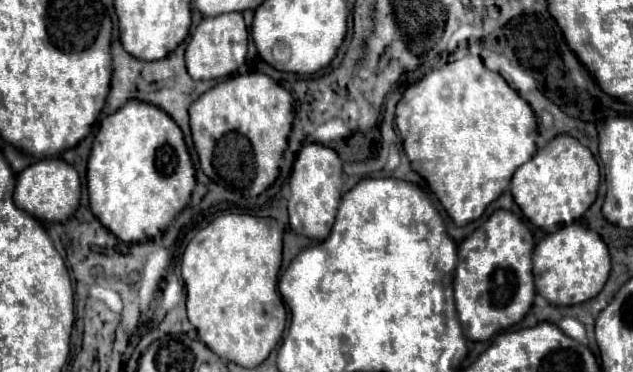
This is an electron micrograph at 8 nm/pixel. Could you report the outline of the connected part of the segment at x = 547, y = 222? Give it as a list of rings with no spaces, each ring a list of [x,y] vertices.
[[[558,135],[516,169],[512,175],[512,197],[532,225],[556,231],[584,215],[596,199],[598,183],[600,169],[590,149],[570,135]]]

